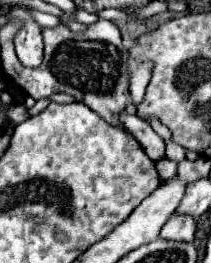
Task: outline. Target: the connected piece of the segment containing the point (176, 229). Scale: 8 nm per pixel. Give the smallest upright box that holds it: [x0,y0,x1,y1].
[159,216,195,242]

